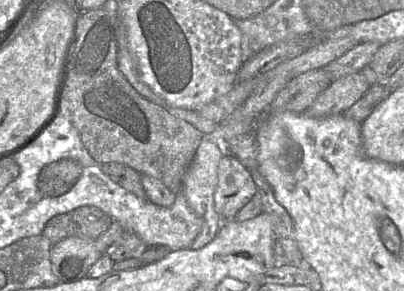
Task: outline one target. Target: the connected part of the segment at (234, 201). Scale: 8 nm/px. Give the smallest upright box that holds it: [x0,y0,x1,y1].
[214,154,257,222]

